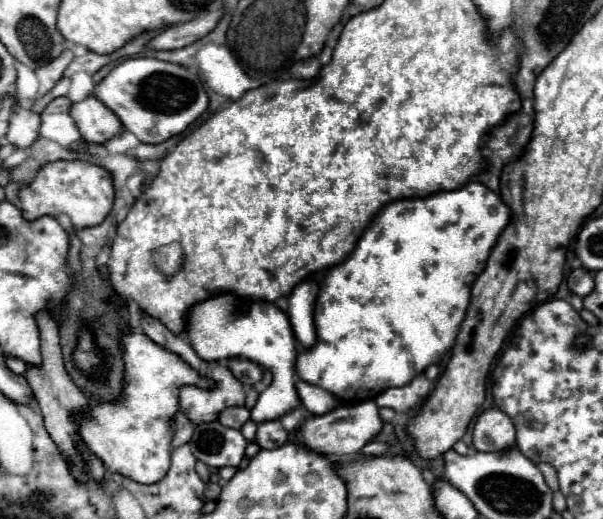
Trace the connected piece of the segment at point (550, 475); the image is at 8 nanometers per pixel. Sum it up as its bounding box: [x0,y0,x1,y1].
[537,464,559,490]

